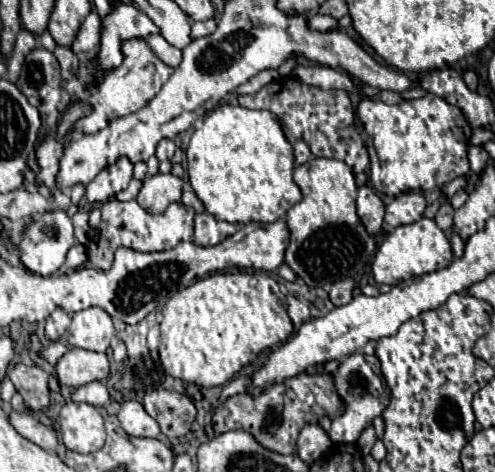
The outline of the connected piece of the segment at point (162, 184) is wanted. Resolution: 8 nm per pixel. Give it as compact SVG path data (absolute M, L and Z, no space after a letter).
M158 173L154 177L146 177L142 181L142 189L138 193L138 205L148 213L162 213L170 203L180 201L182 195L182 179L172 173Z

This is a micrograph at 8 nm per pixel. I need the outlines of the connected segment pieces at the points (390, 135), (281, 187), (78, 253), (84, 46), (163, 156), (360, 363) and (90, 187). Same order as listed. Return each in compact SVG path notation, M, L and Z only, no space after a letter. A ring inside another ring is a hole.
M426 93L420 99L400 101L386 105L374 99L362 99L356 107L356 117L364 125L364 131L372 137L369 180L378 192L394 197L412 189L434 189L444 187L452 179L470 173L468 165L468 119L464 113L450 105L446 99ZM374 141L374 145L373 145ZM384 170L384 179L380 181Z
M220 105L204 117L200 129L194 131L186 149L187 174L192 189L204 203L206 211L218 221L226 223L274 223L284 219L286 211L302 199L298 185L292 179L294 155L292 145L286 141L278 119L270 111L252 111L242 105Z
M76 243L76 245L72 245L70 247L70 251L68 251L68 255L66 255L66 265L70 267L70 269L76 269L76 267L80 267L82 263L86 263L86 249L84 249L84 245L82 243Z
M92 9L90 15L84 19L84 23L80 27L76 41L72 43L72 51L74 53L88 51L88 49L94 49L98 43L100 43L100 17Z
M164 139L158 147L156 147L156 157L158 157L158 161L166 161L166 159L170 159L170 155L174 153L174 141L170 141L170 139Z
M354 353L346 357L336 373L334 373L334 385L336 391L344 403L344 413L332 419L332 429L330 429L330 439L334 443L356 443L360 433L372 425L376 417L382 415L390 401L390 391L384 385L384 377L380 373L376 357L368 357L364 353Z
M108 171L98 173L96 179L86 185L86 199L88 199L90 203L104 203L104 201L108 201L108 199L114 199L114 189L112 189L112 185L110 185Z

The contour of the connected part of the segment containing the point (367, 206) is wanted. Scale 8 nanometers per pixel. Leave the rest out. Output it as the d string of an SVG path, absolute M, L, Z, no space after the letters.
M364 185L358 189L356 207L358 207L358 217L362 219L366 231L374 237L384 223L384 203L368 185Z

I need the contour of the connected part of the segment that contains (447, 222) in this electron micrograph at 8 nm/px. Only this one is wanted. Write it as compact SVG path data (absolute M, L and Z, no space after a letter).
M446 203L446 205L442 205L442 207L438 209L434 221L436 221L436 225L438 225L442 231L448 231L448 229L452 227L452 217L454 217L454 209L452 209L450 203Z

